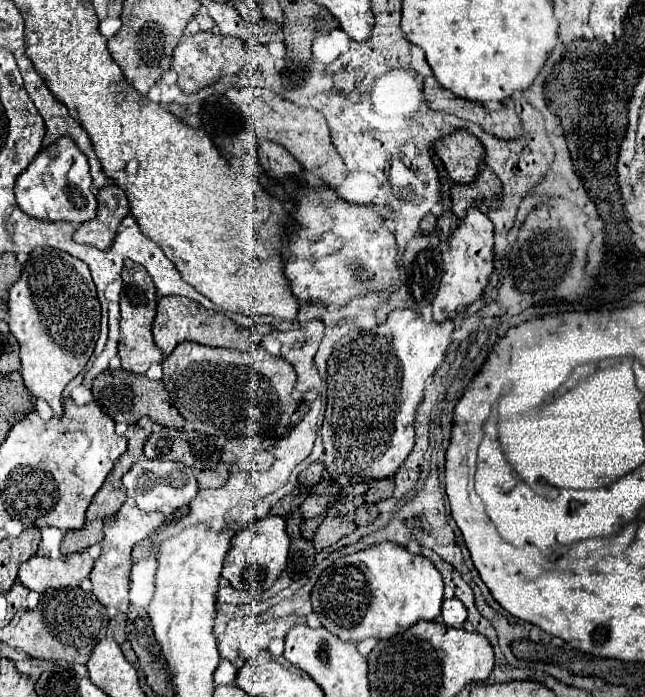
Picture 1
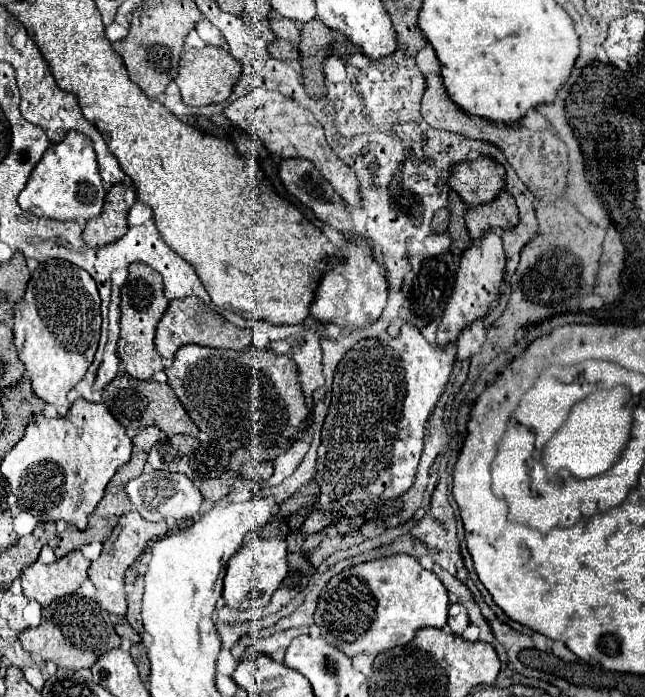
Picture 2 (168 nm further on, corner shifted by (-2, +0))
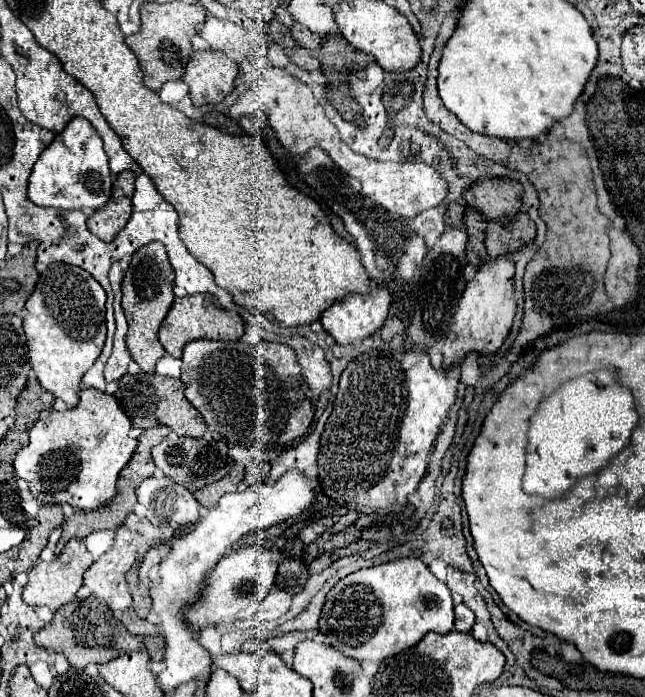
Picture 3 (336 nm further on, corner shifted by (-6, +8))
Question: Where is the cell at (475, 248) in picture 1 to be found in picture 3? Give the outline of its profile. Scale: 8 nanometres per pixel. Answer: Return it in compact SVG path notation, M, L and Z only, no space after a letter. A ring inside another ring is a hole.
M502 255L482 265L476 277L466 285L466 291L454 313L450 333L442 349L444 369L450 369L452 365L460 363L472 351L480 355L494 355L502 347L506 335L512 329L512 321L516 315L512 277L514 277L514 263L508 259L508 255Z

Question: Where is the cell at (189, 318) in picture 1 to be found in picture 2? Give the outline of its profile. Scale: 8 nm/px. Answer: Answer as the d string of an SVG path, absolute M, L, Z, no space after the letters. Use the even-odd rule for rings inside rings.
M198 297L170 301L158 323L158 329L156 329L156 351L162 357L172 359L176 355L176 351L188 343L198 343L198 345L206 345L206 347L218 347L218 349L232 349L232 351L250 349L252 347L252 329L240 329L247 327L247 320L239 315L231 316L231 322L237 326L234 327L230 321L226 321L228 312L223 312L222 315L216 313L214 309L210 309L208 305L204 305L204 301L200 301Z

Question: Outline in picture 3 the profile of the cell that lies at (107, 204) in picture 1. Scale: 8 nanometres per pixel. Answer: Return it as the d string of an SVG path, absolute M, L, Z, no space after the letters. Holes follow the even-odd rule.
M124 171L118 175L112 187L110 201L102 209L94 211L94 215L88 219L88 229L102 241L110 243L130 219L132 195L134 195L134 173Z

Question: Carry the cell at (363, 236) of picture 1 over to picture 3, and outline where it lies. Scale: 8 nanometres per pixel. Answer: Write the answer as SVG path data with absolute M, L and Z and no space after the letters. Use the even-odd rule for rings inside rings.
M372 285L372 293L348 295L344 301L338 301L338 305L332 305L330 309L326 309L320 321L338 345L354 345L384 327L388 319L388 309L390 309L390 293L384 287Z

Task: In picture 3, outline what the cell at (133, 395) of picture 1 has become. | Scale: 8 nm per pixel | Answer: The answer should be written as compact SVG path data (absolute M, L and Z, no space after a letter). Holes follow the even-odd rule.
M156 373L124 375L120 379L120 387L114 397L120 403L120 409L130 417L134 427L150 429L154 425L168 425L180 437L194 437L194 439L202 439L202 435L206 433L204 419L184 397L184 383L180 379L162 377Z

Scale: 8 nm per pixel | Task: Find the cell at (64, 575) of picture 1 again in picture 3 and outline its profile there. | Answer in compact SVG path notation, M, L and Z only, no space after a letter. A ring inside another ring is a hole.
M72 539L64 545L62 553L52 563L40 563L28 573L28 583L24 587L22 599L32 607L44 605L50 611L56 611L56 609L60 609L62 605L70 603L76 597L78 589L82 587L82 575L90 565L92 565L92 555L84 547L84 541Z

